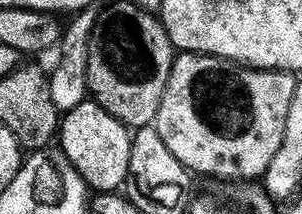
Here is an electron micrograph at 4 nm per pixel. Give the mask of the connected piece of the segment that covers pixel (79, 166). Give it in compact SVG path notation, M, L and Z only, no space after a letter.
M88 99L62 114L57 145L63 150L69 163L73 163L77 175L81 175L88 190L95 193L113 193L122 190L127 184L131 134L132 130L113 119L113 115L105 111L105 107Z

